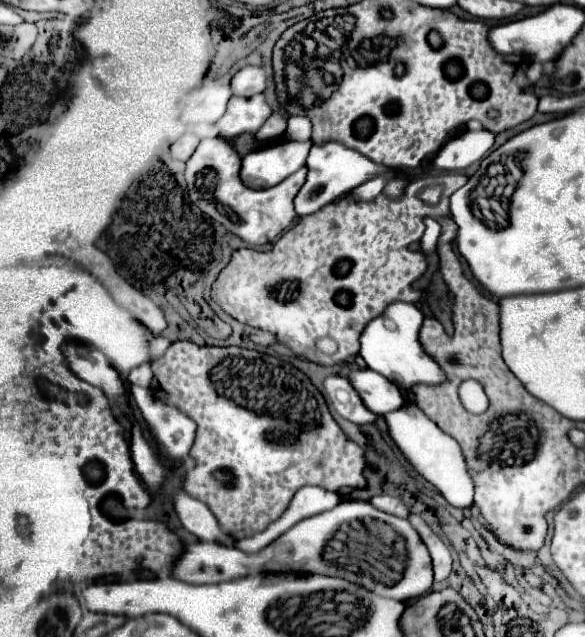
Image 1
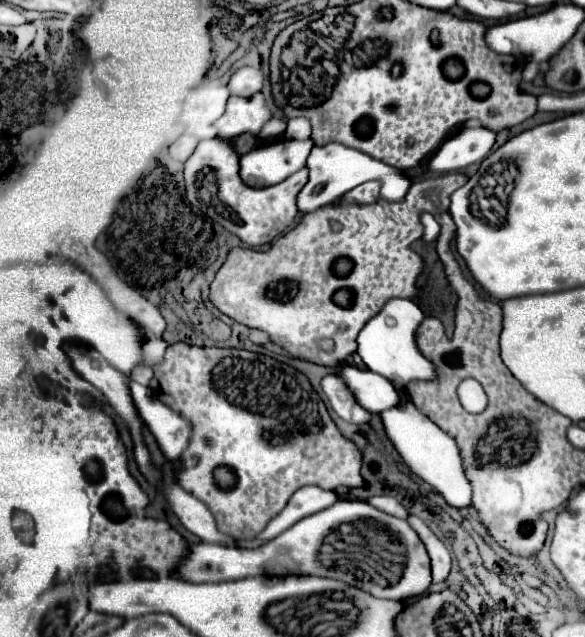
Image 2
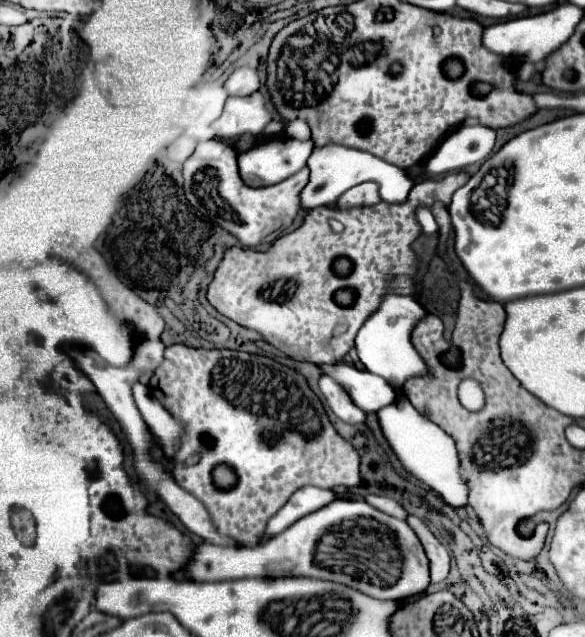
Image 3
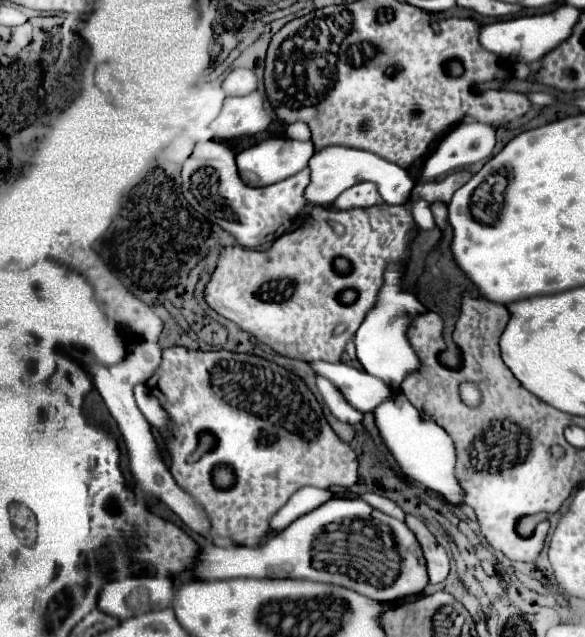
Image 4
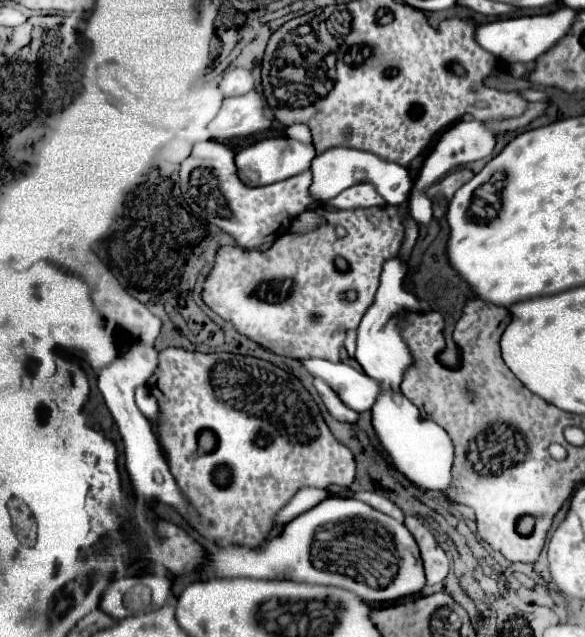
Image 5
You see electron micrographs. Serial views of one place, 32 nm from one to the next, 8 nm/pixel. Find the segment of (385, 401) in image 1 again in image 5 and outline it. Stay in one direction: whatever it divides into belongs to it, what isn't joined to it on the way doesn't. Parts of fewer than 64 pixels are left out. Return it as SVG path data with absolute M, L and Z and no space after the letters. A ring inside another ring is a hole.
M304 358L300 362L306 372L314 378L322 378L338 394L338 398L356 412L370 410L380 394L376 380L344 362L330 362L324 358Z

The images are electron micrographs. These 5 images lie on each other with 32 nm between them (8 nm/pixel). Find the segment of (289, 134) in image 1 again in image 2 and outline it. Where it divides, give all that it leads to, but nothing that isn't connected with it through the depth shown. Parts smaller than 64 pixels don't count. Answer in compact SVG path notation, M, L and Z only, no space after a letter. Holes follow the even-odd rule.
M304 118L288 120L288 128L284 132L284 138L296 138L296 140L310 138L310 124L308 124L308 120L304 120Z

